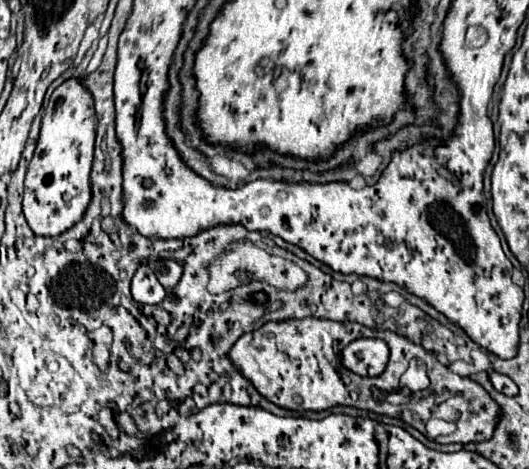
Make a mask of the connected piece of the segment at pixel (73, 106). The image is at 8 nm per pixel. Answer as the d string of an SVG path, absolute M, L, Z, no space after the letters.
M78 80L58 86L44 110L34 158L28 164L24 216L38 236L58 236L82 220L90 204L90 172L95 145L95 110L90 92Z

